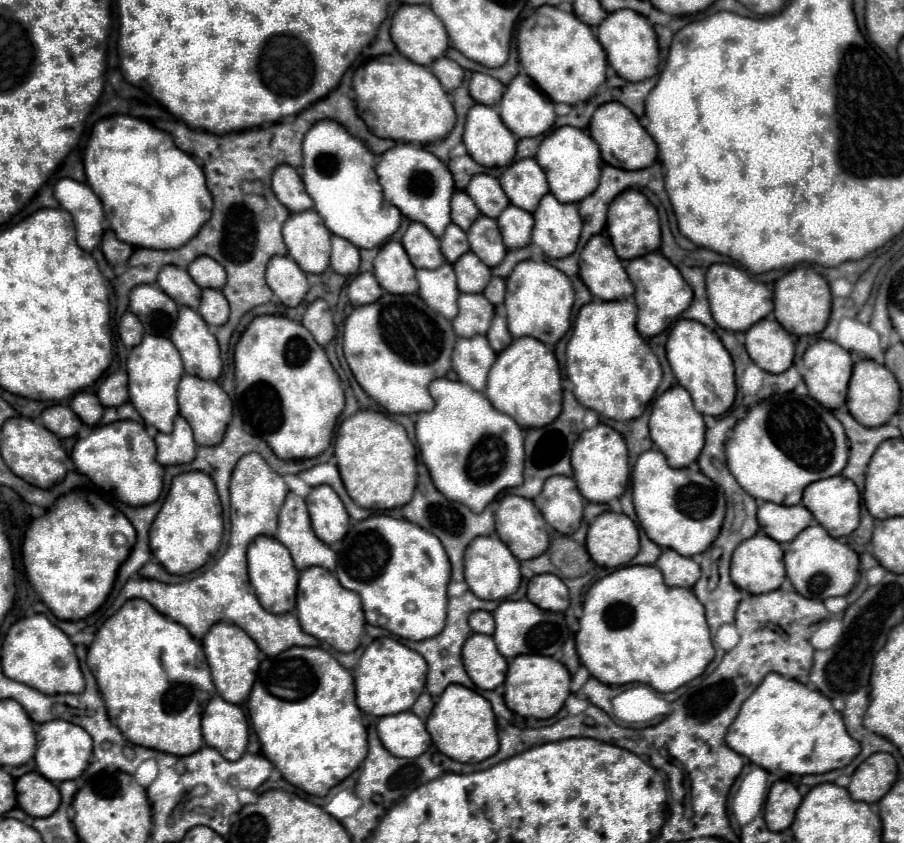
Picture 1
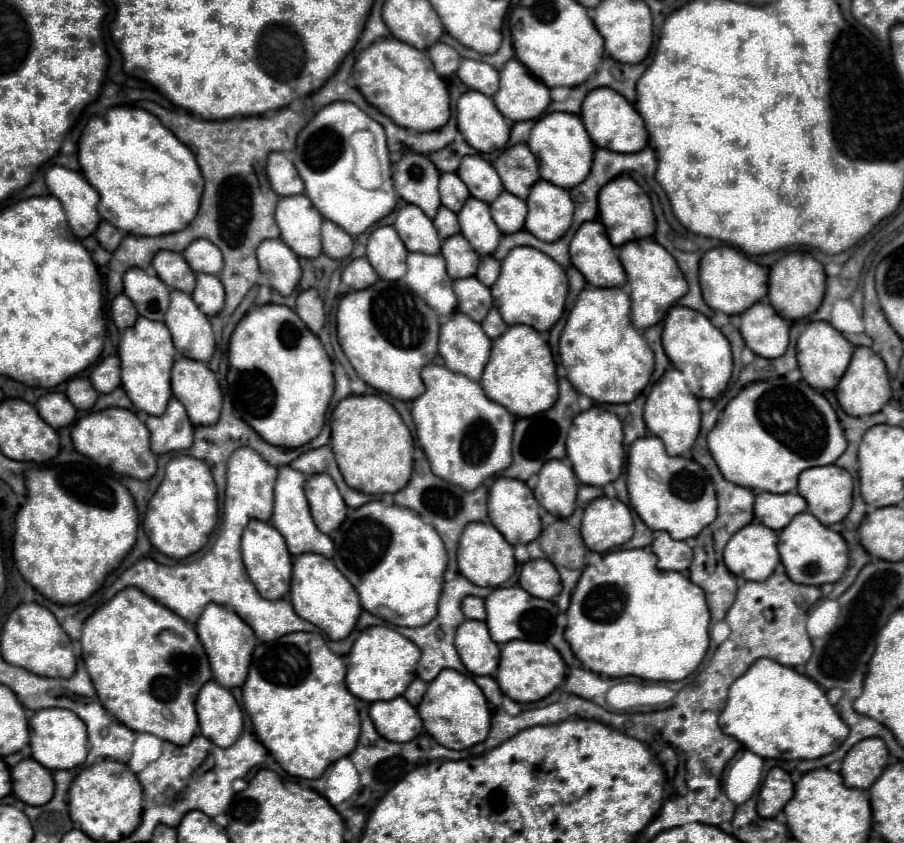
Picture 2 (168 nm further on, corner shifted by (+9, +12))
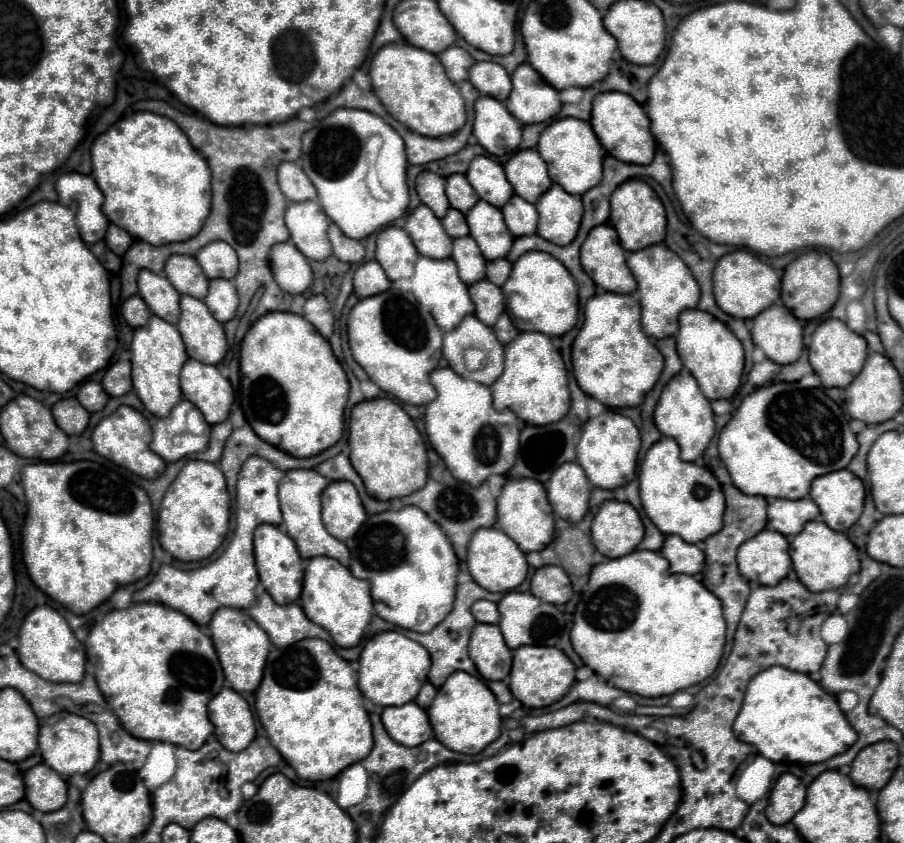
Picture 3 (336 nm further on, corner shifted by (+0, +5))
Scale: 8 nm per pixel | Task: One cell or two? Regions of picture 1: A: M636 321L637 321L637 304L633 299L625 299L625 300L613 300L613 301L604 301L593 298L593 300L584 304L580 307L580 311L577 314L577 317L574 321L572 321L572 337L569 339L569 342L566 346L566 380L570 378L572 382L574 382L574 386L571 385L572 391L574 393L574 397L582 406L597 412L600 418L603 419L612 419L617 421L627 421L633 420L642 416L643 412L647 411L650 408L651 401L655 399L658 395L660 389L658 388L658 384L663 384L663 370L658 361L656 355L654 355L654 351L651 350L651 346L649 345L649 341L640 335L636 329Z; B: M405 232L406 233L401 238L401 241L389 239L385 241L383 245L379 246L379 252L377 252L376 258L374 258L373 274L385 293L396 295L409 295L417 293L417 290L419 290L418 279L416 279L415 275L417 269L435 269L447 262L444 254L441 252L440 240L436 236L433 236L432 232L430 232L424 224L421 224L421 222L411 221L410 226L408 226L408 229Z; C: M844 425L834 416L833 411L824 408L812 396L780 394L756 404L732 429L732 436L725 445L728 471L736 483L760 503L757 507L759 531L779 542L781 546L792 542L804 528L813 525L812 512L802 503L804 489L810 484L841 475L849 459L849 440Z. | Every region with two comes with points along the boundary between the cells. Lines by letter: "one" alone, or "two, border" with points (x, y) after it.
A: one
B: two, border (401, 241), (409, 260), (417, 268)
C: two, border (759, 502), (763, 500), (773, 501), (782, 505), (801, 503)

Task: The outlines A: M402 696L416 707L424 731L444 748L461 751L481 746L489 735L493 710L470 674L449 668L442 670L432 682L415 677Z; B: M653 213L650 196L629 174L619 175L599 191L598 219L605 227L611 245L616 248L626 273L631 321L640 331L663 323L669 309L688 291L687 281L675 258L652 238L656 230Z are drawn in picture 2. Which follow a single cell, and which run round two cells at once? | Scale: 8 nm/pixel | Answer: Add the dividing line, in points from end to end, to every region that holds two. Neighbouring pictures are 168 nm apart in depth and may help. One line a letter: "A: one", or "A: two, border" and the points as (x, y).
A: two, border (428, 682), (424, 694), (416, 707)
B: two, border (651, 237), (622, 243), (616, 249)

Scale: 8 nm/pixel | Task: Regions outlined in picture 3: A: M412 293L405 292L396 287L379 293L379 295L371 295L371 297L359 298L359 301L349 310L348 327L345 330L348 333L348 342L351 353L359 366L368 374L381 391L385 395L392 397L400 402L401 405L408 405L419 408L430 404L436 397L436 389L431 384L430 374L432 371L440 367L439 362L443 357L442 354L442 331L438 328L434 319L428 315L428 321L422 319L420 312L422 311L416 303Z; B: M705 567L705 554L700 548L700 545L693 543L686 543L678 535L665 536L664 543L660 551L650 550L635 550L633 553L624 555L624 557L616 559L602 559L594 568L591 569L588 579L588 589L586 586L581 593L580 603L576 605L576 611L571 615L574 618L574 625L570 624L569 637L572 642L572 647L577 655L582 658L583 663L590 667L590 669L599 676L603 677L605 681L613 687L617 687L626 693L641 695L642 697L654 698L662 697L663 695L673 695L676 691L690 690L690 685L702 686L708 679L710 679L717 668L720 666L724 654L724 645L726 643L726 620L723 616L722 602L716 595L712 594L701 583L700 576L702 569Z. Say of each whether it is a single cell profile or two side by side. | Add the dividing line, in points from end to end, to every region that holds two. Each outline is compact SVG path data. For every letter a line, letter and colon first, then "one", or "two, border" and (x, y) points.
A: one
B: two, border (660, 551), (667, 560), (668, 569), (671, 572), (692, 574), (697, 577)

